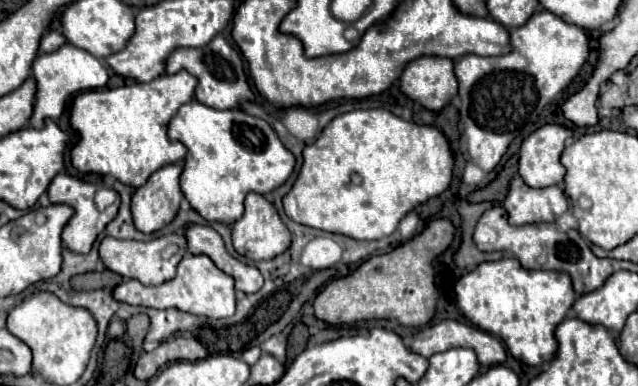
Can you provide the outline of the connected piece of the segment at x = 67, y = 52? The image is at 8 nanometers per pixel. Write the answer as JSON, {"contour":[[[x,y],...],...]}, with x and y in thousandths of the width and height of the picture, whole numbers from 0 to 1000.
{"contour":[[[111,111],[96,117],[96,127],[83,132],[83,137],[58,142],[52,168],[49,168],[49,189],[52,189],[52,205],[58,215],[52,293],[49,293],[49,308],[45,308],[52,334],[64,334],[71,308],[92,308],[99,282],[102,282],[105,256],[114,241],[136,236],[136,231],[158,231],[171,210],[171,184],[161,168],[161,158],[146,148],[136,132],[124,127],[124,122],[114,122]]]}

